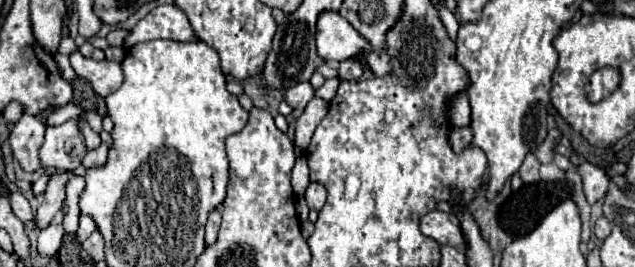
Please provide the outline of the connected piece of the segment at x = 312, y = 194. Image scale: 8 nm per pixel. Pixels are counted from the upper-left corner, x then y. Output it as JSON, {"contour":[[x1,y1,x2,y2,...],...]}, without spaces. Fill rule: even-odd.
{"contour":[[310,182,308,190,306,190,306,202,308,202,310,208,320,210,324,206,324,202,326,202,326,188,322,184,318,184,318,182]]}

